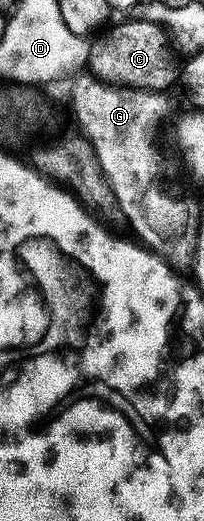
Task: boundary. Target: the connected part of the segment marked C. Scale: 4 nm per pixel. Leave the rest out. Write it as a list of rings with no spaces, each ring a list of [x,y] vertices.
[[[136,20],[125,21],[114,29],[106,28],[96,38],[98,41],[94,40],[90,44],[88,72],[114,87],[146,89],[152,93],[169,91],[179,81],[179,60],[177,61],[174,42],[170,34],[154,21]]]

